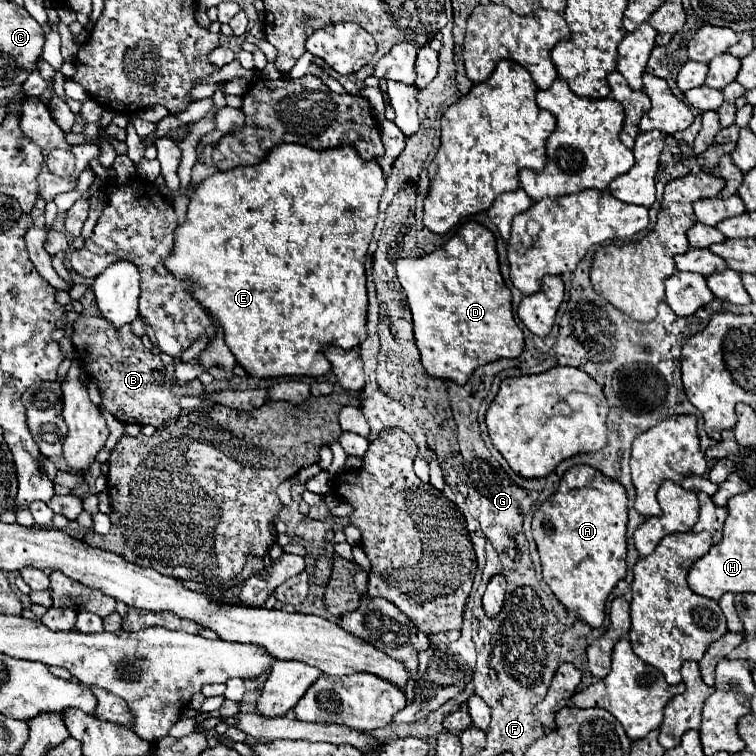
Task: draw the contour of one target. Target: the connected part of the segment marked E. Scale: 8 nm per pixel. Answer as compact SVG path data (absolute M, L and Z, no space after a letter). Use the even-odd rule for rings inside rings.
M278 145L278 149L270 151L270 157L258 165L236 167L230 171L218 171L204 179L190 197L186 221L174 231L174 247L172 255L164 259L164 267L182 281L192 281L192 297L208 311L212 319L222 325L224 341L236 357L236 363L246 369L248 375L258 379L268 377L322 377L330 373L330 361L324 357L324 347L334 345L342 349L358 347L366 337L366 315L368 315L368 293L366 293L366 251L372 239L372 231L376 227L378 203L386 185L386 177L376 161L362 161L354 149L328 149L326 153L318 153L306 149L302 145Z

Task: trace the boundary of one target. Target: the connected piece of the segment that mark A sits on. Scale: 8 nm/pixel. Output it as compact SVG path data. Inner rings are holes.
M576 465L568 469L558 485L558 491L544 501L532 519L532 533L542 561L542 577L550 585L556 599L570 611L578 613L590 627L600 627L604 621L606 599L620 579L626 577L626 523L628 499L626 489L602 475L590 465Z

